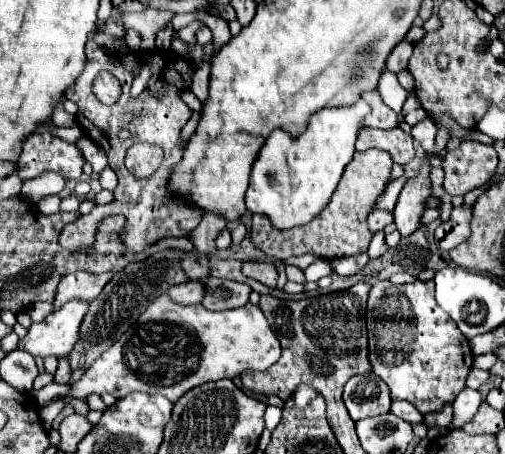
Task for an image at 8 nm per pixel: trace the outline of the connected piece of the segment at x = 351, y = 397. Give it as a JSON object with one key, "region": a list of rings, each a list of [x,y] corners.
{"region":[[[354,375],[344,387],[344,405],[354,421],[390,411],[388,387],[378,375]]]}

